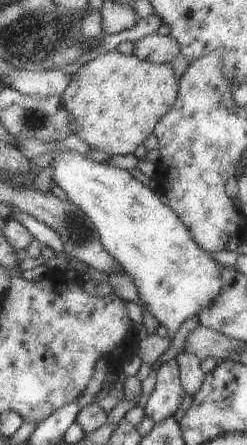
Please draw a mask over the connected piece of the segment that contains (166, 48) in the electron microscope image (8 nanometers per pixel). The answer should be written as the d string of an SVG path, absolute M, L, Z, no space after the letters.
M151 33L133 44L134 56L154 64L170 64L180 55L180 44L168 35Z

